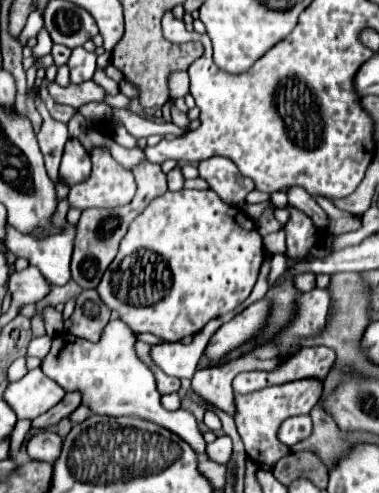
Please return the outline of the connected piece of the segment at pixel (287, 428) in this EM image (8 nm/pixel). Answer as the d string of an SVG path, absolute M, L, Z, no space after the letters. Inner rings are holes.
M301 415L284 420L278 430L278 436L280 436L280 442L286 442L288 446L292 446L292 444L298 444L300 440L308 438L310 432L312 432L310 415Z

